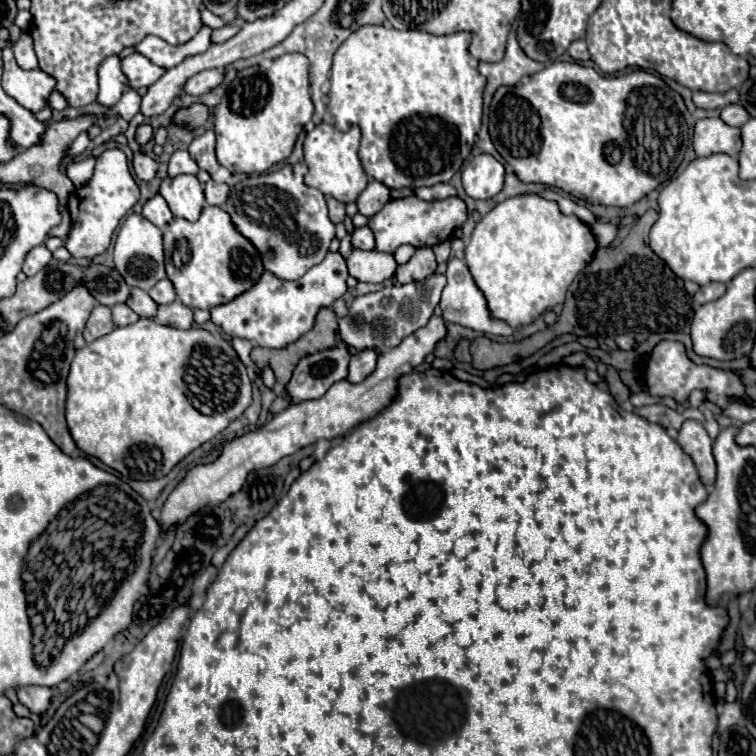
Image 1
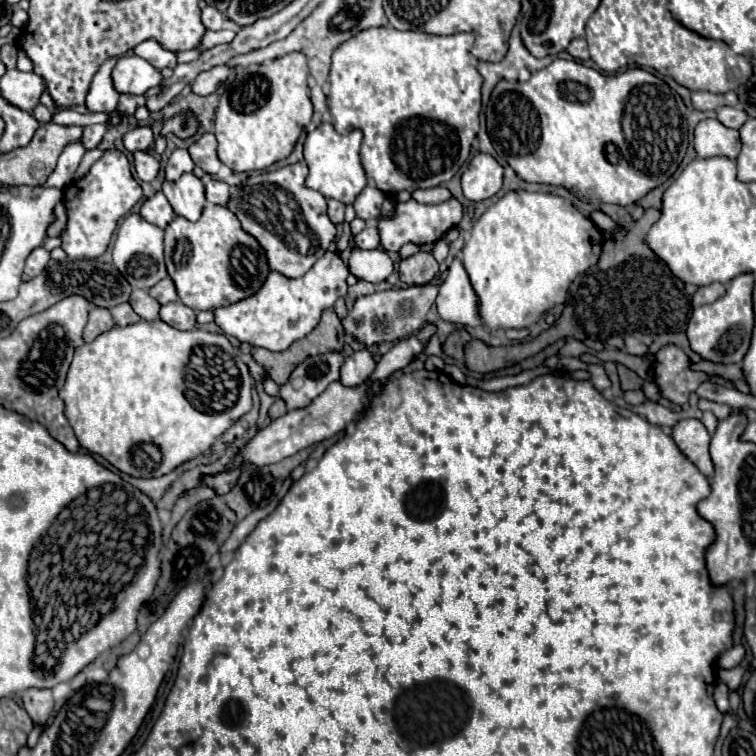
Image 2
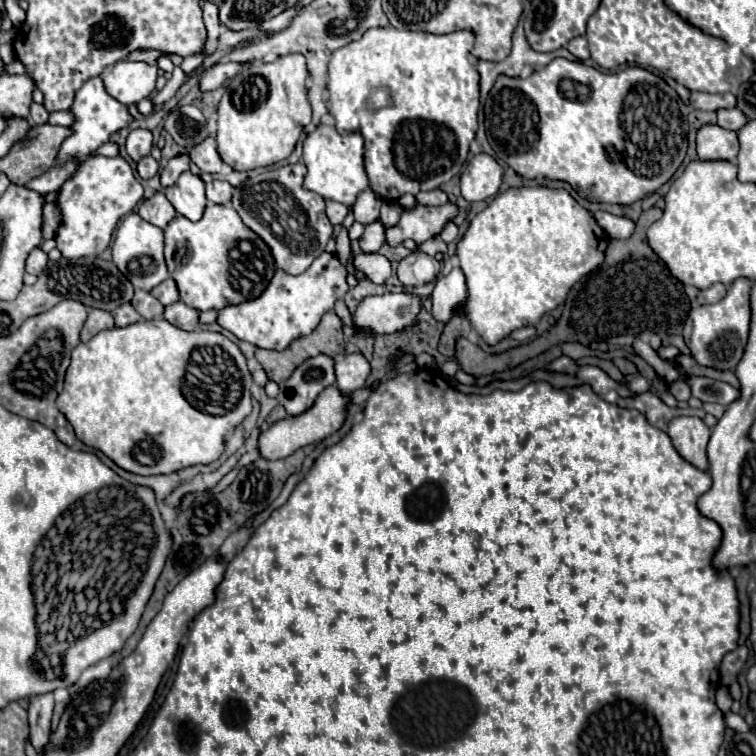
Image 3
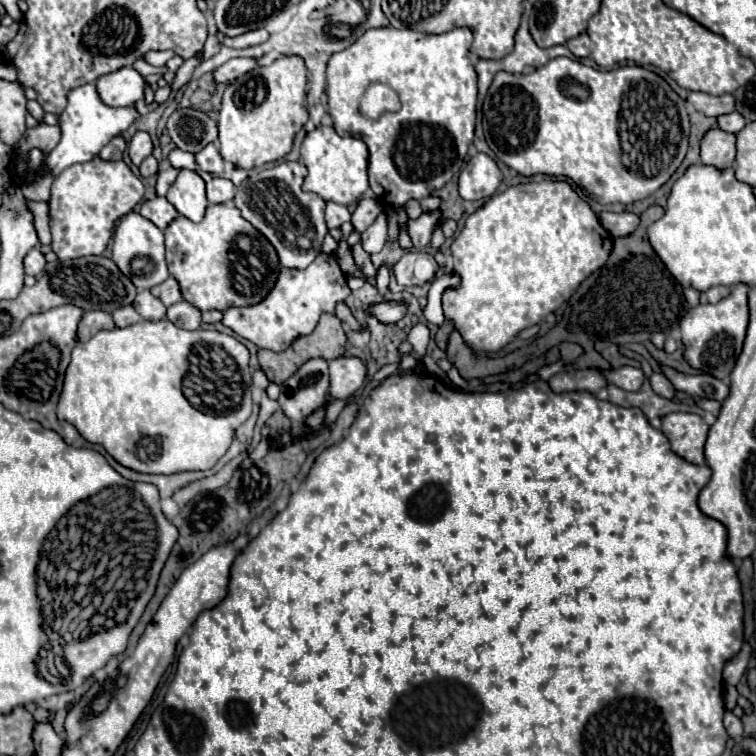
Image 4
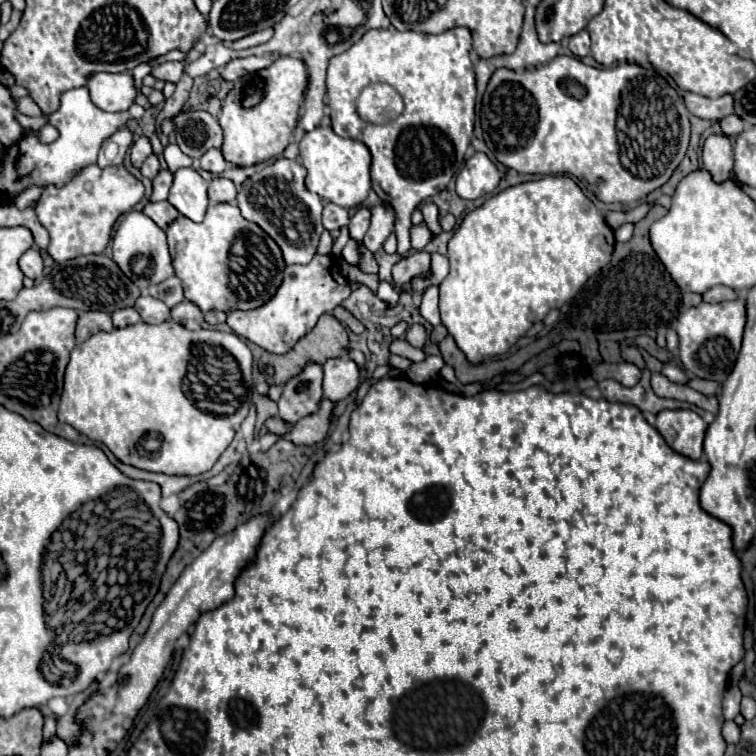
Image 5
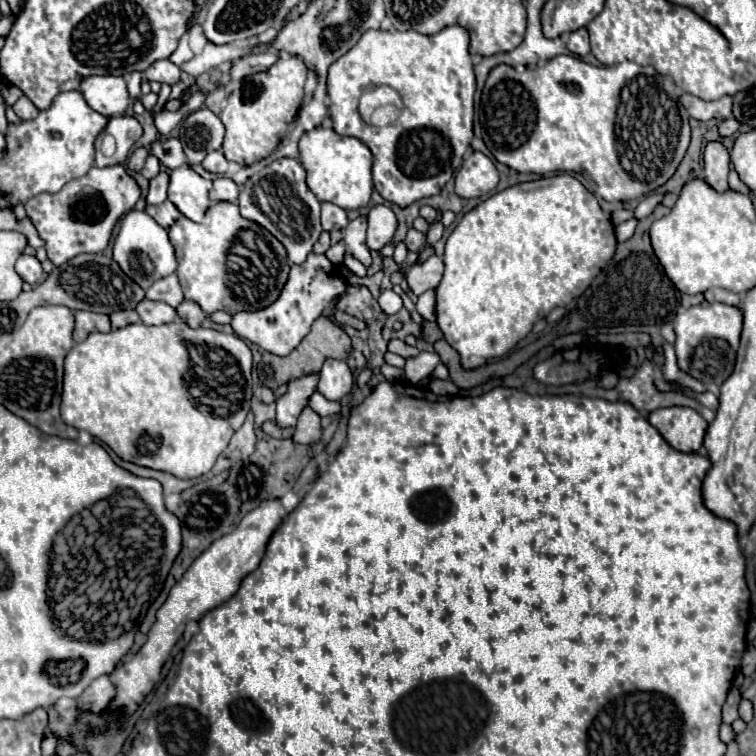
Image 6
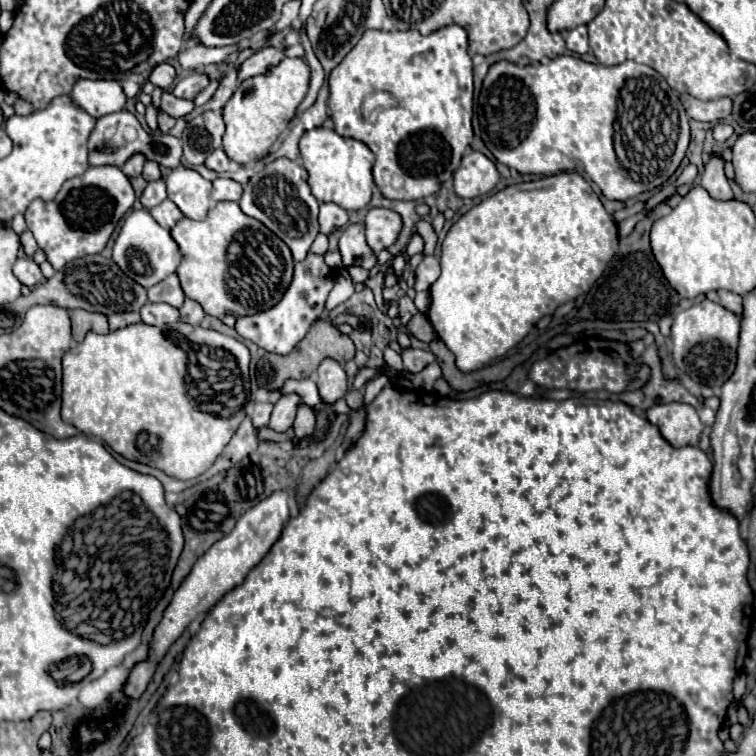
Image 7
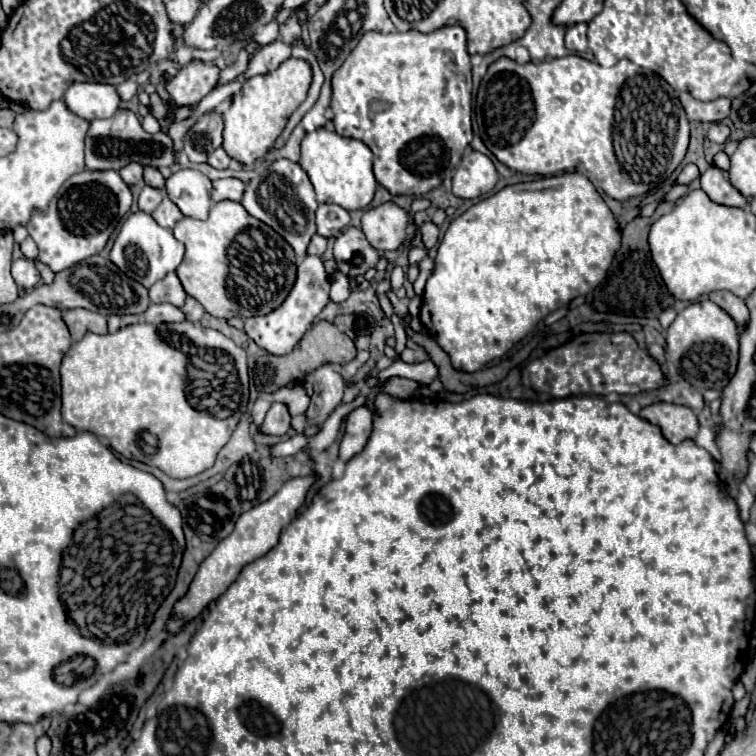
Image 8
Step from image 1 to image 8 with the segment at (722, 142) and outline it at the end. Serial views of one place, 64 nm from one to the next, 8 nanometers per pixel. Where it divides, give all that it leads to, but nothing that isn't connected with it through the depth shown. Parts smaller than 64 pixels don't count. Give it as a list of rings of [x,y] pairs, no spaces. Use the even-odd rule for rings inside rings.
[[[710,166],[702,176],[702,190],[710,196],[710,200],[724,206],[746,206],[746,198],[726,180],[724,172],[718,166]]]

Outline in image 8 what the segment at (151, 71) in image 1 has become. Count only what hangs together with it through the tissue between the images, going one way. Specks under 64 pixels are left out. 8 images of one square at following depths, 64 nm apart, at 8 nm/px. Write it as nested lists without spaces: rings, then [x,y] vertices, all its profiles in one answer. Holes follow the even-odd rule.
[[[74,82],[64,94],[64,102],[74,114],[86,120],[96,120],[110,118],[120,108],[122,100],[112,84]]]

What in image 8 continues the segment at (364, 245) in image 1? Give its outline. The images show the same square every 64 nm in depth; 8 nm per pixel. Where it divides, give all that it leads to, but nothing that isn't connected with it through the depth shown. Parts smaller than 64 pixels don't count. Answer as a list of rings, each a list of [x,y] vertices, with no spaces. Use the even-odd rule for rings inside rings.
[[[390,202],[364,212],[362,232],[378,252],[384,252],[396,250],[400,244],[412,240],[414,226],[410,224],[408,212]]]

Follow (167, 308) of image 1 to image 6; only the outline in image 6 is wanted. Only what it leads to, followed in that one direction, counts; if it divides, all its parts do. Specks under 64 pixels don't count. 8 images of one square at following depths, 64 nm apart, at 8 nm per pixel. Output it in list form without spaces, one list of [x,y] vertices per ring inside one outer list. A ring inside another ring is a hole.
[[[184,300],[178,308],[176,308],[178,316],[190,326],[190,328],[198,328],[202,324],[202,320],[206,318],[206,314],[202,312],[202,308],[196,304],[196,302],[190,302],[190,300]]]

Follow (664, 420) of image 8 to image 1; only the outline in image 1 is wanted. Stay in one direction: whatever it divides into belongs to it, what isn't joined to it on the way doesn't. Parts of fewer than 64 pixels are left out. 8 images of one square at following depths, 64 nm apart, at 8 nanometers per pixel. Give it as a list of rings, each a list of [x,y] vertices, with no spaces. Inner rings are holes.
[[[686,420],[684,426],[680,428],[678,444],[696,464],[700,482],[710,488],[716,482],[716,462],[712,454],[712,440],[706,434],[704,426],[696,420]]]

